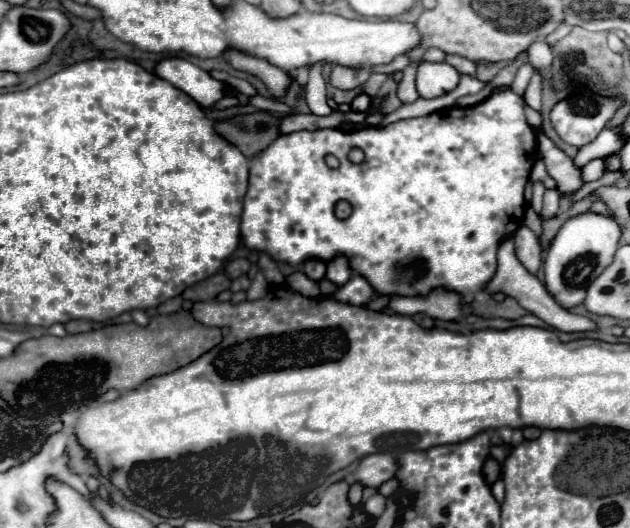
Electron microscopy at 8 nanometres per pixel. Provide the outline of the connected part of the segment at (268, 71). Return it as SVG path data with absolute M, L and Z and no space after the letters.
M228 50L228 54L224 54L224 58L236 68L236 70L242 70L242 72L248 72L248 74L254 74L258 76L266 88L270 90L270 94L274 98L282 98L288 90L288 86L292 84L292 76L286 74L284 70L272 66L270 62L264 62L260 58L252 58L248 54L240 54L236 50Z

